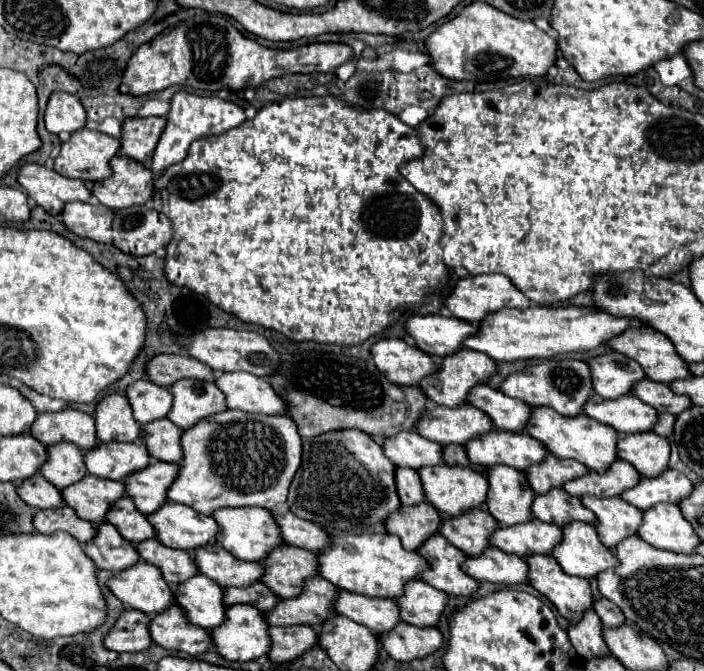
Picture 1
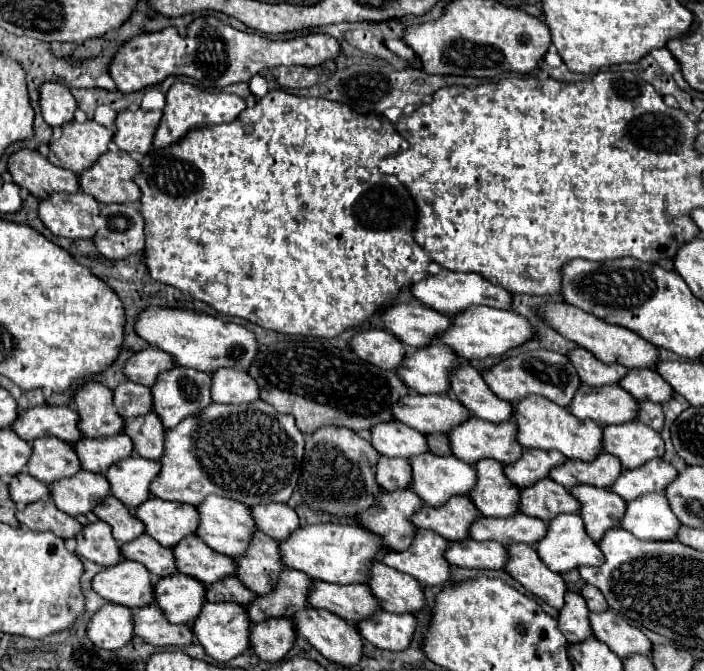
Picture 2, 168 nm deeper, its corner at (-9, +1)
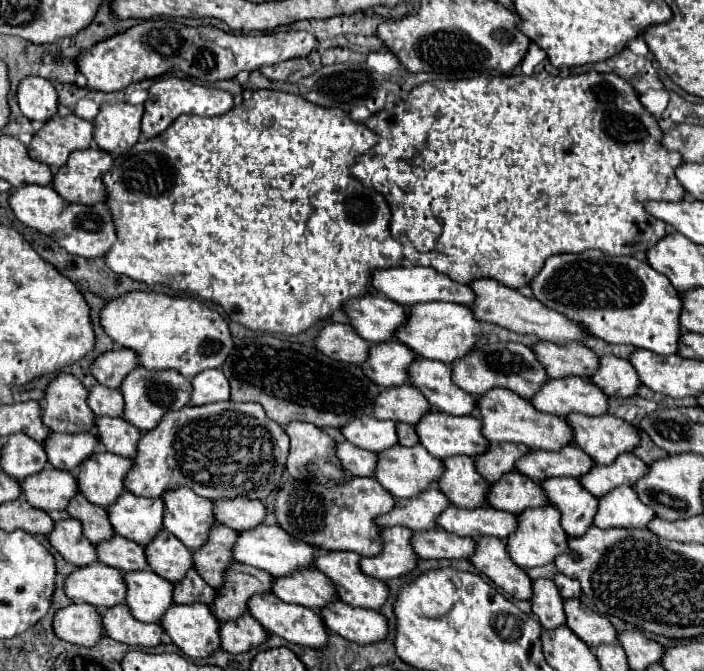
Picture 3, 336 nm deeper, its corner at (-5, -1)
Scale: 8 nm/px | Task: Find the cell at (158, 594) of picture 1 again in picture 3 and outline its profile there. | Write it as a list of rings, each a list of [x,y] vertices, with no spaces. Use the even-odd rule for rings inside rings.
[[[94,561],[92,565],[74,569],[64,579],[64,593],[74,603],[88,603],[104,609],[124,601],[126,585],[122,581],[122,571]]]

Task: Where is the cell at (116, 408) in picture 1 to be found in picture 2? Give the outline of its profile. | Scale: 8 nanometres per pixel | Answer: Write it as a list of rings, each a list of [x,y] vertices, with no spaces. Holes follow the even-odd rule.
[[[86,383],[78,389],[72,407],[78,409],[84,437],[104,439],[124,433],[124,417],[112,405],[112,389],[106,385]]]

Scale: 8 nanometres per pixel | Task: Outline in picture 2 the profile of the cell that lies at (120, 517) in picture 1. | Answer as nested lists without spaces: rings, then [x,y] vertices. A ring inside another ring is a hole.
[[[106,497],[100,505],[94,507],[98,519],[112,525],[112,535],[118,543],[128,543],[144,533],[144,523],[134,517],[134,513],[124,505],[118,503],[116,497]]]

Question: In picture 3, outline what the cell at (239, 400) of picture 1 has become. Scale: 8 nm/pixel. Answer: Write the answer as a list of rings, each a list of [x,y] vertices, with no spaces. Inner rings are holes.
[[[220,369],[202,371],[192,379],[190,405],[206,405],[228,399],[230,399],[230,385]]]

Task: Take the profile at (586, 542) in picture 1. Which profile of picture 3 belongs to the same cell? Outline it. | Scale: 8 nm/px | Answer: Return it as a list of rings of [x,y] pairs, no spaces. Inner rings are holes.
[[[546,505],[542,509],[526,509],[524,513],[518,515],[518,527],[516,527],[516,531],[512,535],[508,535],[508,539],[506,539],[506,543],[508,543],[508,555],[522,569],[526,569],[526,567],[538,567],[538,565],[548,565],[548,563],[554,561],[556,555],[568,553],[566,537],[568,535],[560,527],[560,511],[556,507]]]

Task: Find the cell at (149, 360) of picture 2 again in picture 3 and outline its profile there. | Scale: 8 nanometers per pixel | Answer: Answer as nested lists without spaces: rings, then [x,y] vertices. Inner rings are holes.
[[[112,349],[102,353],[100,357],[94,359],[94,363],[90,365],[90,373],[96,377],[96,381],[104,387],[110,389],[118,389],[120,383],[124,381],[124,377],[130,373],[132,367],[138,367],[136,361],[136,353],[132,349]]]

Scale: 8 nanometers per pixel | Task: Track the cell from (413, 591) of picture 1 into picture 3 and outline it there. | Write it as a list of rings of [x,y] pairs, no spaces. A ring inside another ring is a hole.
[[[320,551],[316,569],[334,583],[340,601],[354,607],[380,609],[388,597],[388,587],[384,581],[360,573],[358,561],[360,555],[350,551]]]

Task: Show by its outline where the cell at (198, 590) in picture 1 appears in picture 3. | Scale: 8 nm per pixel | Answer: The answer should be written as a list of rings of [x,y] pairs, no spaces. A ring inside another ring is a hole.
[[[150,569],[124,573],[124,583],[128,589],[126,607],[132,617],[144,623],[158,623],[172,601],[172,583],[158,577]]]

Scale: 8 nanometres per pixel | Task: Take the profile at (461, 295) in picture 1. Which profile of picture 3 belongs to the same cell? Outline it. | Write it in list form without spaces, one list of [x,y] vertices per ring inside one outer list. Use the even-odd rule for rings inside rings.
[[[402,265],[402,267],[392,267],[392,269],[382,269],[382,271],[372,271],[372,287],[386,295],[388,299],[400,303],[400,305],[414,305],[414,303],[430,303],[430,301],[448,301],[448,303],[464,303],[472,305],[474,301],[474,291],[468,285],[456,283],[450,277],[438,273],[436,269],[428,267],[414,267],[414,265]]]

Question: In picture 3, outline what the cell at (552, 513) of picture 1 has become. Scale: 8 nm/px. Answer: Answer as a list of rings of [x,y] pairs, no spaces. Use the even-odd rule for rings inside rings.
[[[516,471],[508,473],[508,477],[500,477],[500,481],[492,485],[492,493],[488,493],[488,505],[518,515],[528,507],[548,505],[548,499],[538,483]]]

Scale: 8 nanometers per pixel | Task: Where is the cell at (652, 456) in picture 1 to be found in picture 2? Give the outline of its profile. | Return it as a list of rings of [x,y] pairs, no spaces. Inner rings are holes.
[[[634,421],[604,427],[604,451],[616,455],[624,469],[636,469],[664,455],[664,441],[652,427]]]

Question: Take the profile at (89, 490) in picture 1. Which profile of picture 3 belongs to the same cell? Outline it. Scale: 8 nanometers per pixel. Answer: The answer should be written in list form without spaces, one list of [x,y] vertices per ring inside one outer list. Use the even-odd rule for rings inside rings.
[[[50,465],[44,469],[44,473],[26,477],[20,487],[26,501],[42,511],[66,509],[64,505],[68,505],[68,501],[78,493],[76,477],[70,471],[54,469]]]

